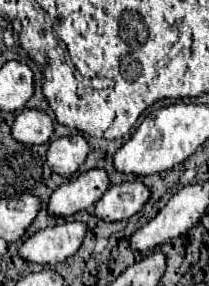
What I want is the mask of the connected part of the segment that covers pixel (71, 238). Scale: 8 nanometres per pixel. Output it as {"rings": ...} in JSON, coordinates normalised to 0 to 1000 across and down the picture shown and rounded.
{"rings":[[[306,776],[144,825],[96,867],[86,895],[153,923],[278,923],[344,895],[411,818],[392,776]]]}

